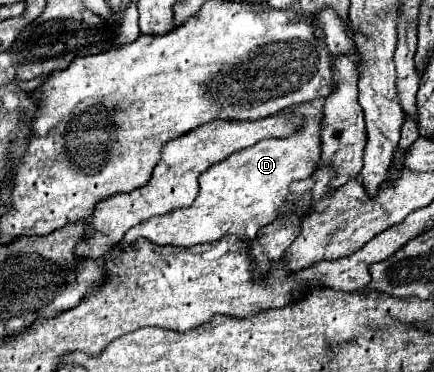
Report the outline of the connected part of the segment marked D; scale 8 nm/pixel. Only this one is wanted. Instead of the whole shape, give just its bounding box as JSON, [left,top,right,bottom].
[122,102,324,246]

